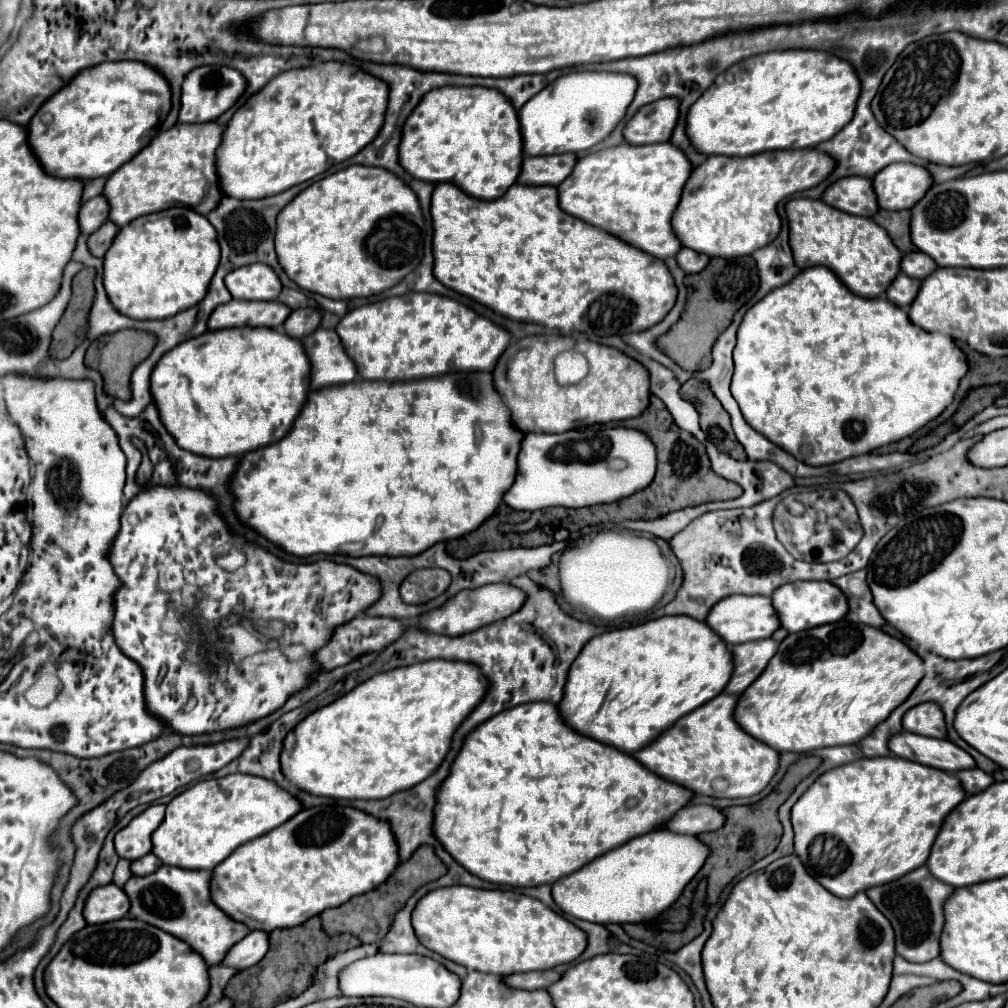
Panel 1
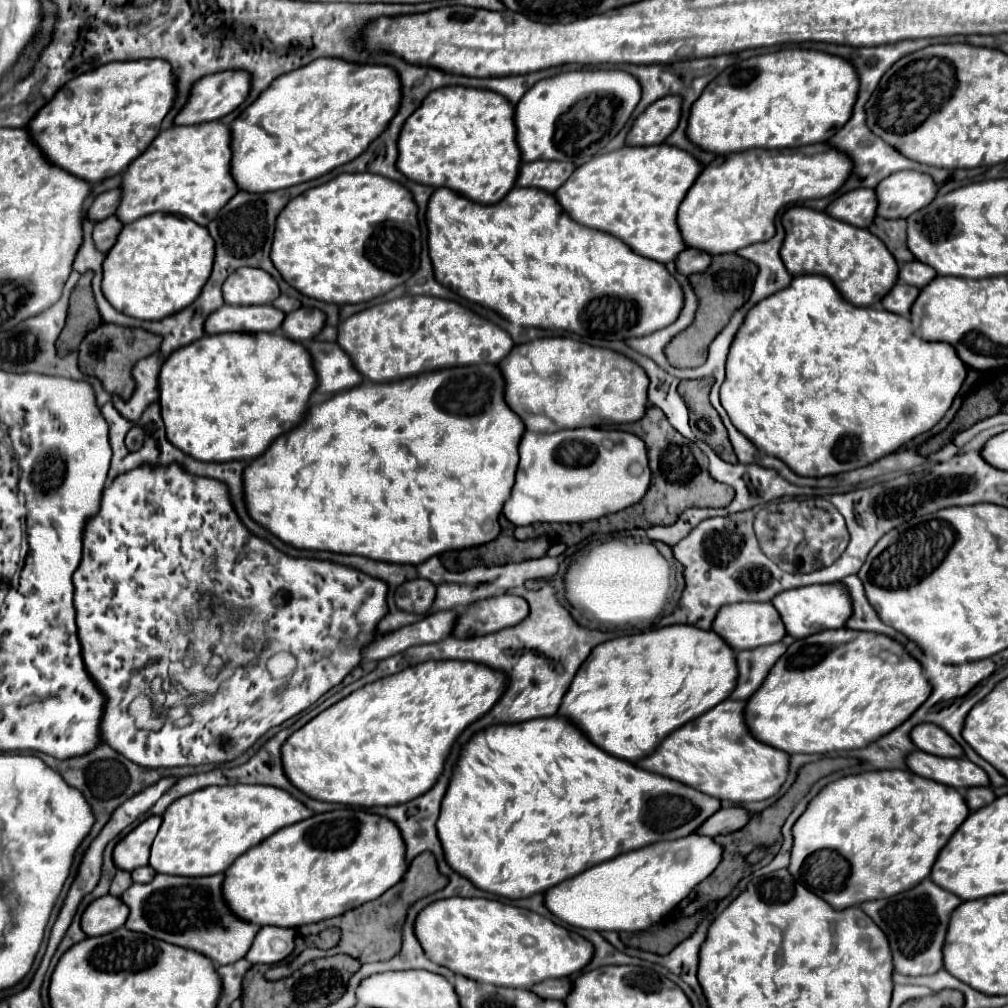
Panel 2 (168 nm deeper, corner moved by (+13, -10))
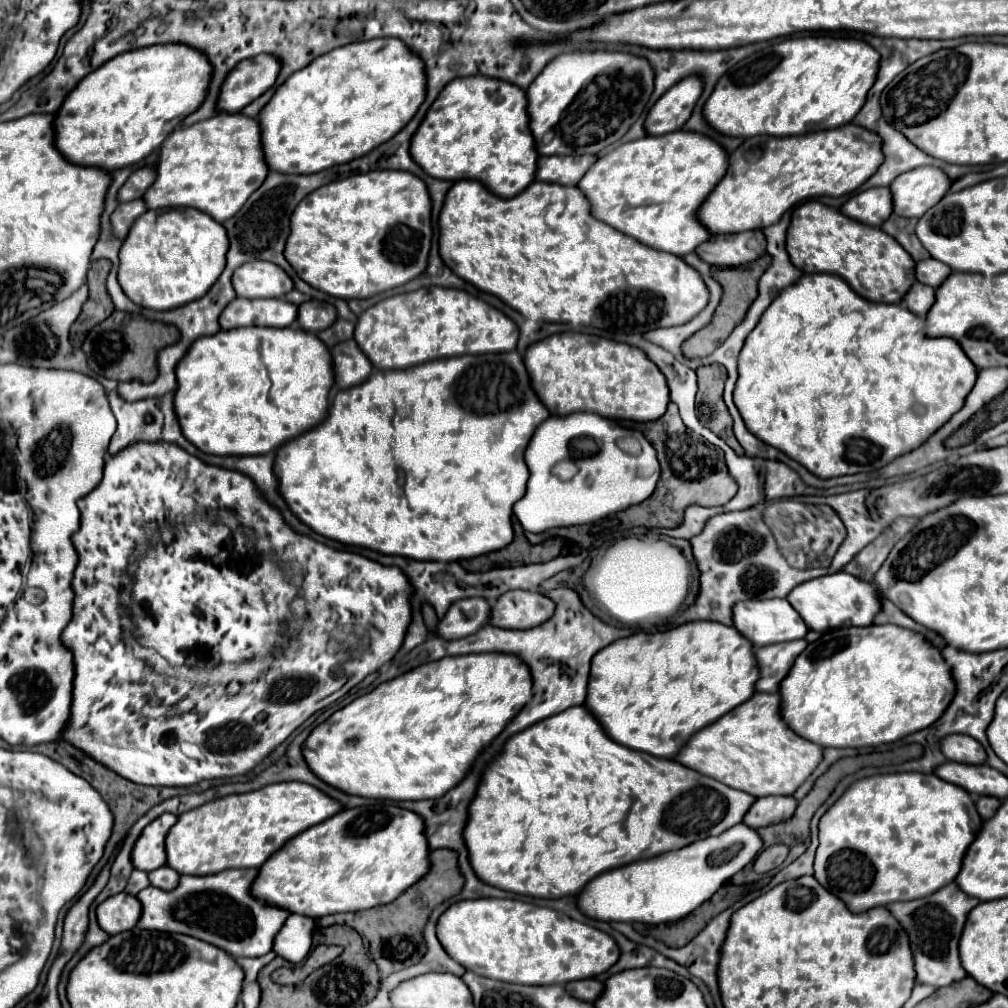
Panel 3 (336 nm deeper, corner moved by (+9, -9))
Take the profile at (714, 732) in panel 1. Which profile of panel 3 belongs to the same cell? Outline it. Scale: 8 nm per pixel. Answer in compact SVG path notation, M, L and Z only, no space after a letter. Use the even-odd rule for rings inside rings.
M754 693L722 719L694 733L674 761L752 797L792 795L820 763L822 747L792 733L778 713L778 703L778 693Z

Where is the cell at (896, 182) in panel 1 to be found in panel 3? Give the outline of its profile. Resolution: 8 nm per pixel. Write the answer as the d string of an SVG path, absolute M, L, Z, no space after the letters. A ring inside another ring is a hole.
M918 167L898 175L892 185L894 215L922 217L950 189L948 175L938 167Z

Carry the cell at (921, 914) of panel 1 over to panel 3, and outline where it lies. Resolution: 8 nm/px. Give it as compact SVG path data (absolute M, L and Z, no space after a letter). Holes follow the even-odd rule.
M948 883L942 889L934 891L928 897L906 901L906 903L890 903L888 909L898 919L898 923L906 929L912 957L914 957L914 969L916 977L922 983L938 987L952 985L966 977L966 971L960 965L958 959L958 939L962 935L962 927L966 923L966 915L970 909L978 905L978 899L962 893L956 883Z

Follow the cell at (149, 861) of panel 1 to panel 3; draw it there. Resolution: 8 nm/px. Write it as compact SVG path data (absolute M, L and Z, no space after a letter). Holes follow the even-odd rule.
M166 865L148 873L150 885L160 887L160 889L168 889L168 891L170 891L170 889L174 889L174 887L178 885L178 877L180 877L180 875L178 875L174 869L166 867Z

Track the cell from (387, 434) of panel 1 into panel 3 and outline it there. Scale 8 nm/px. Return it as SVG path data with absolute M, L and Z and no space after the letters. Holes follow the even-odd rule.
M518 351L508 353L490 353L490 355L462 355L452 359L436 359L432 363L422 363L418 367L402 369L402 371L384 371L380 377L370 377L366 383L342 389L334 397L334 403L328 409L328 417L314 429L302 433L296 439L286 441L276 451L274 475L278 477L278 485L282 489L282 499L290 507L290 511L308 525L314 533L328 537L332 541L366 547L384 555L400 555L418 561L458 561L472 559L490 551L498 551L506 547L512 533L512 505L524 495L528 481L528 467L524 463L526 445L534 433L534 429L550 415L546 407L538 401L536 393L530 389L530 379L526 367L522 363L522 355Z

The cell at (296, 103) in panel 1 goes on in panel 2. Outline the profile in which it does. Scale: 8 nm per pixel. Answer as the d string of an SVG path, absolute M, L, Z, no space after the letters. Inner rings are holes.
M318 58L274 80L232 124L232 176L240 190L270 192L314 180L354 158L376 140L402 102L400 78L390 66L356 64L342 58Z

